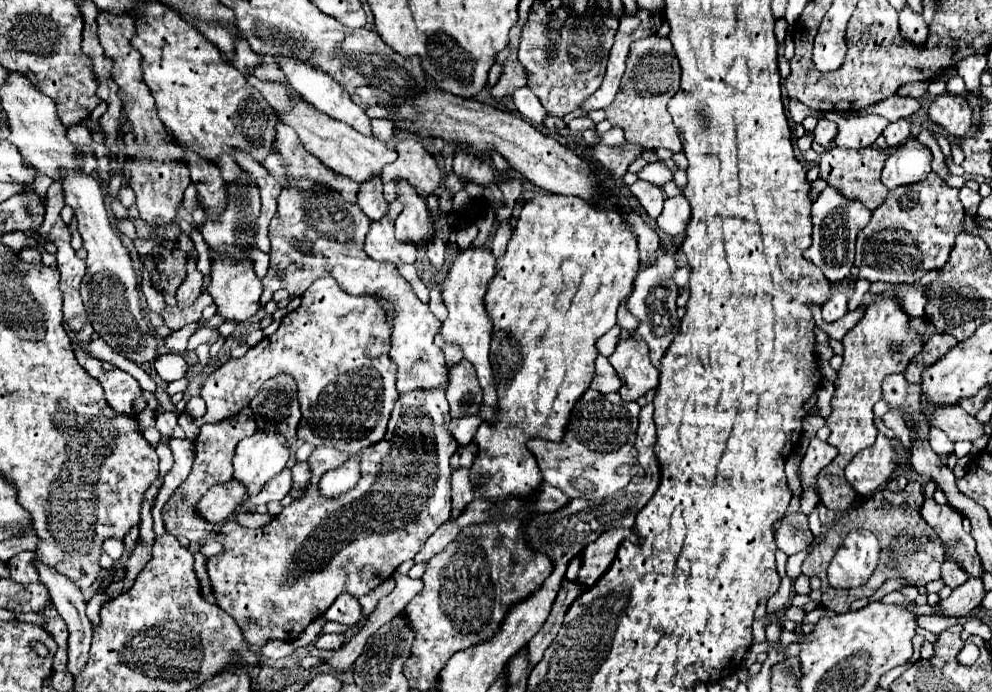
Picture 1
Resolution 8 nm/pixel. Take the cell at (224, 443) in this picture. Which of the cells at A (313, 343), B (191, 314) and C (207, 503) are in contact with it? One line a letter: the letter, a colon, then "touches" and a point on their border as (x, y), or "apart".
A: touches (223, 418)
B: apart
C: touches (202, 497)

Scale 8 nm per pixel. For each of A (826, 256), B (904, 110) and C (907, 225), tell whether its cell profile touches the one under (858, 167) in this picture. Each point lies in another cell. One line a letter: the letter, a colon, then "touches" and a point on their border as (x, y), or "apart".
A: touches (851, 197)
B: apart
C: touches (882, 201)

